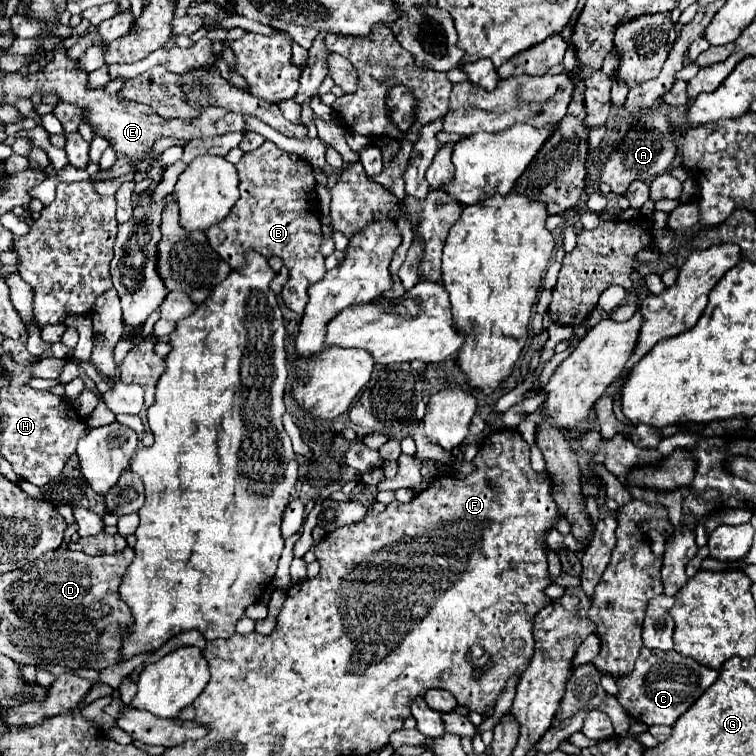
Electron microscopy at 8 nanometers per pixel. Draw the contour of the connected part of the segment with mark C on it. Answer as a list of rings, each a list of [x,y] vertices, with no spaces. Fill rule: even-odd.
[[[644,646],[636,660],[634,672],[626,674],[626,678],[618,678],[616,698],[632,718],[644,722],[646,726],[652,726],[652,724],[672,726],[678,720],[678,716],[682,716],[706,692],[706,688],[716,678],[718,678],[716,670],[700,666],[692,658],[682,658],[674,650],[672,652],[648,650]],[[658,670],[666,670],[668,674],[658,674]]]

